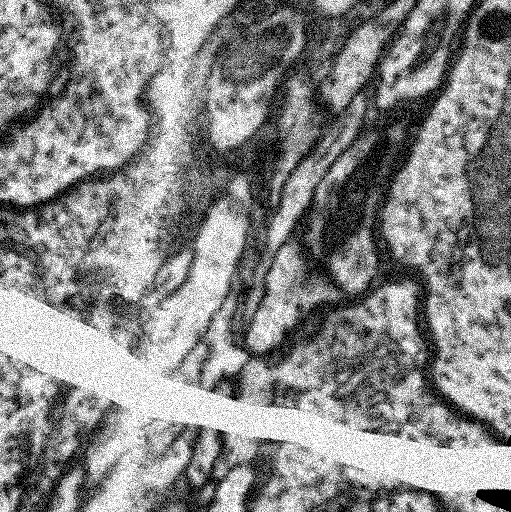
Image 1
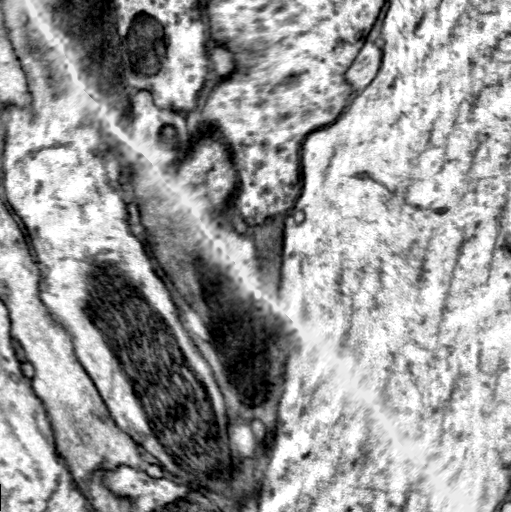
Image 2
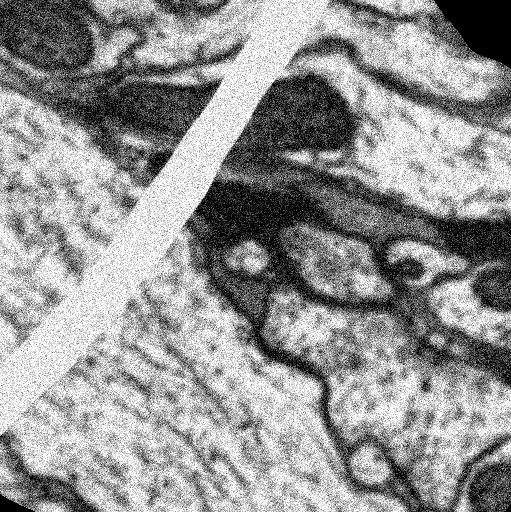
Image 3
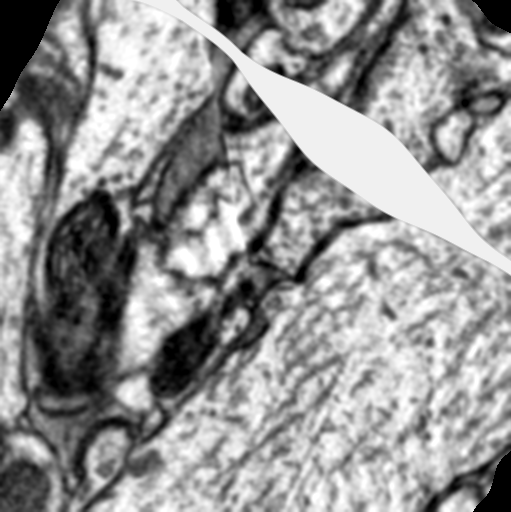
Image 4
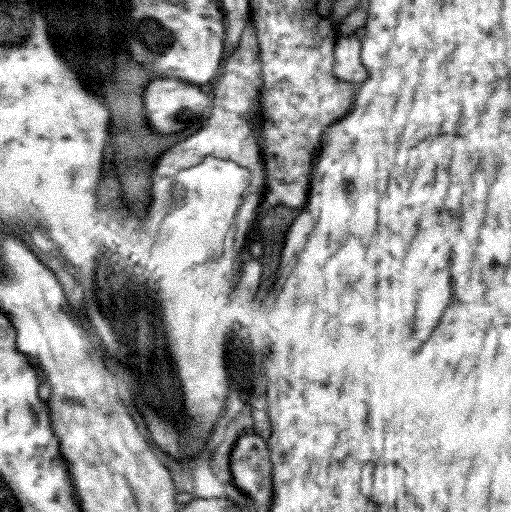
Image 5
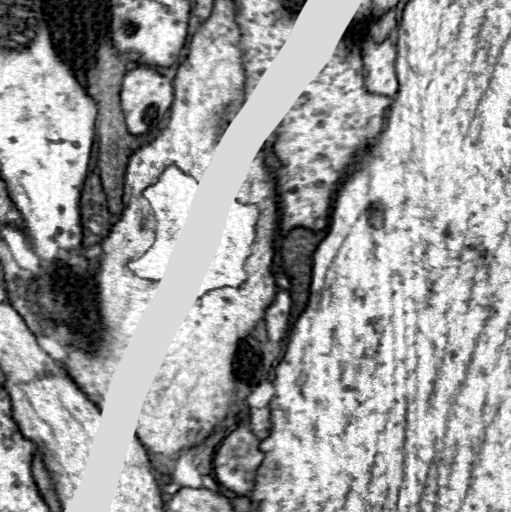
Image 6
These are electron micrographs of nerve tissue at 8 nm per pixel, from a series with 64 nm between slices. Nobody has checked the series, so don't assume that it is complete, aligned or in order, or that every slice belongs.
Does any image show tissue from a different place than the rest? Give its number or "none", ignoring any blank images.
1

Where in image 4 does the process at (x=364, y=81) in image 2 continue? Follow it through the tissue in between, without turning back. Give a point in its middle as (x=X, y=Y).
(x=449, y=135)

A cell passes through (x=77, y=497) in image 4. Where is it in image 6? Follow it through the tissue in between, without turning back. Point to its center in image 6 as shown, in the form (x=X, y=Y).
(x=236, y=461)

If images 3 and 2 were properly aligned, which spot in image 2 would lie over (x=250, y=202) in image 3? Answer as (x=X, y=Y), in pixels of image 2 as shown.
(x=218, y=315)

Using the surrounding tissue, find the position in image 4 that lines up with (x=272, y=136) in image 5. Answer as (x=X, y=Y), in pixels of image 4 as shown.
(x=302, y=199)

